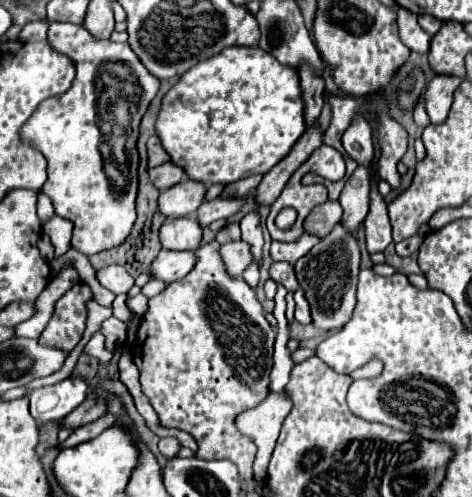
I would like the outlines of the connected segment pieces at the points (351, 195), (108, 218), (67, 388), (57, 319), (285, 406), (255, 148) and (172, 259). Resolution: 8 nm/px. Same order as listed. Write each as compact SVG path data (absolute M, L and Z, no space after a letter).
M359 165L355 173L349 177L339 203L343 207L343 225L349 231L359 229L359 223L364 221L369 211L369 191L371 191L371 169Z
M47 21L47 23L49 23L49 31L47 31L49 45L57 53L67 55L73 61L77 77L65 95L59 95L57 99L53 97L41 103L41 107L21 129L21 135L47 157L47 163L49 163L47 183L43 185L41 191L51 199L55 215L67 221L73 221L71 245L85 255L93 255L121 245L129 237L135 225L135 219L137 219L135 199L139 189L139 175L137 175L139 123L147 113L149 103L159 91L159 79L153 77L143 67L139 57L131 51L129 43L97 41L81 25L55 23L55 21Z
M71 377L57 385L47 385L31 391L29 409L35 421L53 421L67 417L87 397L89 385L83 377Z
M75 283L55 303L55 311L39 337L41 345L49 345L69 355L83 337L87 323L87 301L93 297L87 283Z
M271 393L259 407L243 411L237 417L237 429L243 435L249 435L257 445L257 455L253 463L253 475L257 481L263 481L271 454L275 448L281 430L281 423L291 411L291 399L281 393Z
M227 47L199 61L169 89L157 117L157 135L171 155L171 161L183 167L189 179L205 185L233 183L255 173L267 173L291 151L303 131L305 107L297 69L277 63L277 59L259 47Z
M161 251L157 259L151 265L151 273L155 279L173 283L177 279L183 279L191 269L197 257L193 251Z

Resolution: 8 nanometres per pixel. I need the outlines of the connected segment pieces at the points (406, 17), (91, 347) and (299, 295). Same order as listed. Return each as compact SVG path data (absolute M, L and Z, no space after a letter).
M399 9L397 23L399 23L399 35L401 35L401 41L403 41L411 51L417 51L417 53L427 53L427 51L429 51L431 35L425 33L425 31L417 25L415 15L413 15L411 11Z
M97 331L86 344L84 352L97 358L101 363L107 363L113 358L113 352L105 349L105 337L101 331Z
M301 289L295 291L295 319L303 325L311 323L311 313L309 313L309 303L305 299L305 293Z

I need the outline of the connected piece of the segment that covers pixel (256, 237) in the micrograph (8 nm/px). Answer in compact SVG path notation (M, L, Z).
M257 213L245 215L245 219L241 221L241 231L243 231L243 241L249 243L249 247L251 247L253 263L261 265L261 259L263 259L263 235L261 235L261 225L259 225L259 215Z

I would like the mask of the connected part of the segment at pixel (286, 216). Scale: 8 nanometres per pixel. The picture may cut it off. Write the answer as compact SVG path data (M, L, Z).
M284 208L276 217L275 223L280 229L290 228L296 221L297 212L293 208Z

